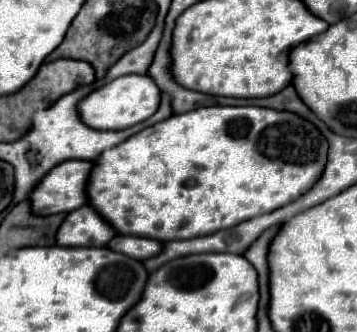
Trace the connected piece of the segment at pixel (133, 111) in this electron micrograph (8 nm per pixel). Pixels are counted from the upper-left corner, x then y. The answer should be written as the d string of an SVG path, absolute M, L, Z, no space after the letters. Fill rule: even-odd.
M123 75L117 77L115 81L95 89L91 95L83 97L77 105L79 119L91 129L101 129L101 131L119 131L125 127L133 127L145 119L149 119L157 107L159 107L161 93L157 85L151 81L147 75Z

